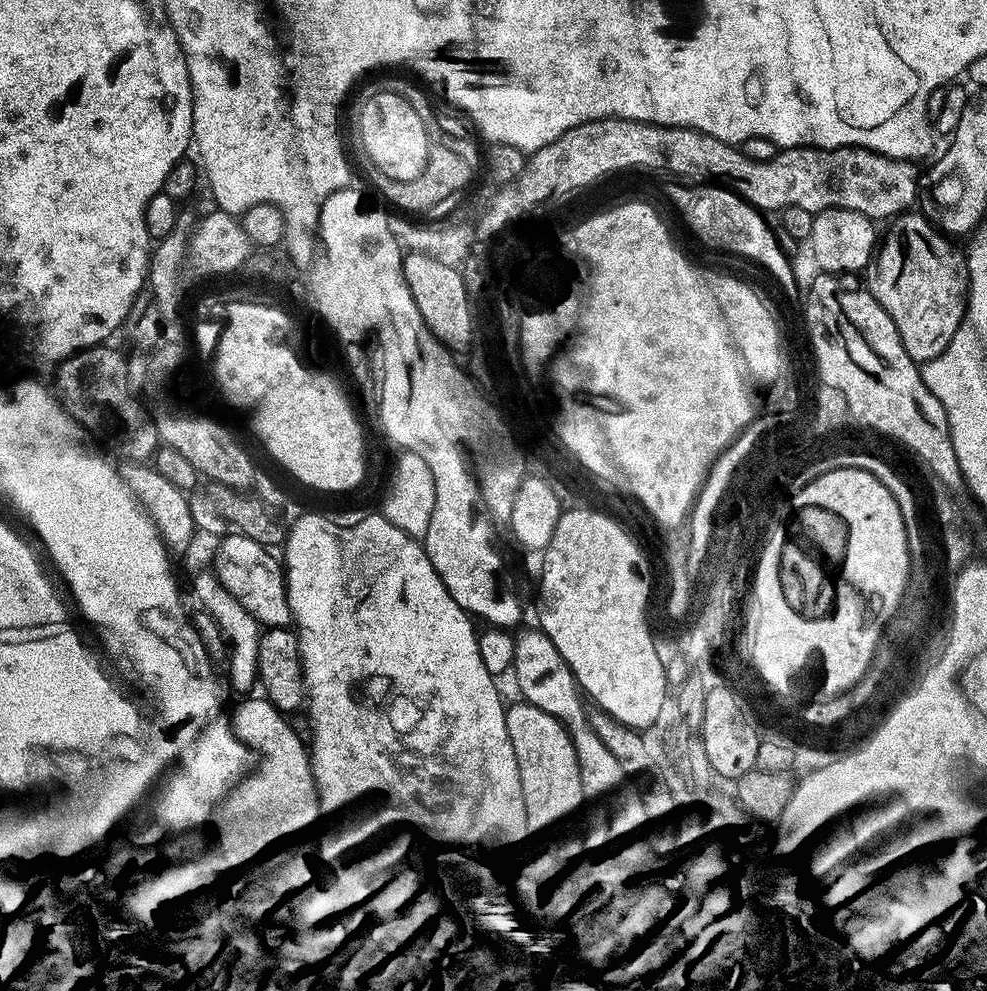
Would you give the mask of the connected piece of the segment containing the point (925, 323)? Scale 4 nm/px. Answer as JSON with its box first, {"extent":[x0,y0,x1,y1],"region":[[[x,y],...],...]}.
{"extent":[866,214,968,366],"region":[[[901,214],[887,225],[888,233],[885,236],[883,233],[872,262],[866,269],[866,290],[879,302],[882,310],[890,314],[902,338],[902,346],[906,346],[906,354],[910,354],[917,365],[923,366],[948,349],[964,321],[964,311],[968,309],[968,261],[965,253],[959,252],[952,245],[955,243],[932,220],[931,224],[924,216],[912,215]]]}

